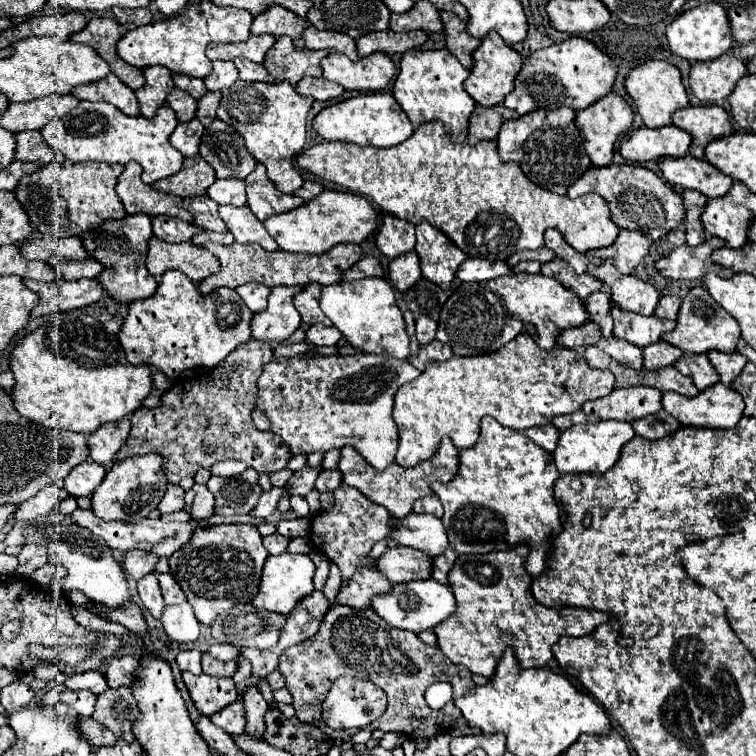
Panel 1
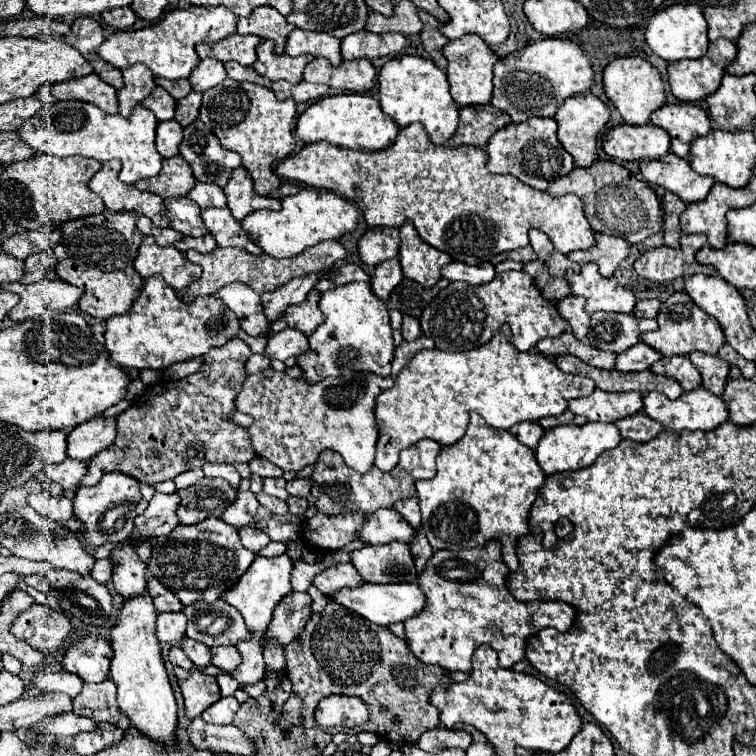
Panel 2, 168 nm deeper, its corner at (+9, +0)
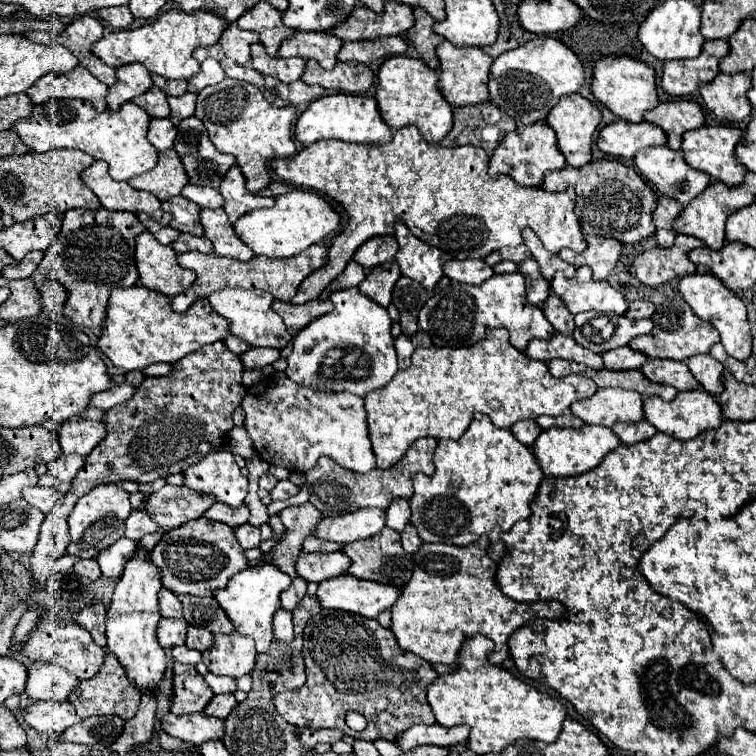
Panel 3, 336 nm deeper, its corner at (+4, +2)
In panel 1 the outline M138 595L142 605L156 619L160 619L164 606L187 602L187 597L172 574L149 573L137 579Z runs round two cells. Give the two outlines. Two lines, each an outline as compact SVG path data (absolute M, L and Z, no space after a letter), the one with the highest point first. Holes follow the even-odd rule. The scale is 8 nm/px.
M149 573L149 575L142 577L142 579L137 579L137 582L137 591L139 598L142 600L142 605L148 609L152 616L160 619L165 602L161 594L157 573Z
M157 574L162 597L164 598L165 606L177 605L187 602L187 597L176 579L172 574Z

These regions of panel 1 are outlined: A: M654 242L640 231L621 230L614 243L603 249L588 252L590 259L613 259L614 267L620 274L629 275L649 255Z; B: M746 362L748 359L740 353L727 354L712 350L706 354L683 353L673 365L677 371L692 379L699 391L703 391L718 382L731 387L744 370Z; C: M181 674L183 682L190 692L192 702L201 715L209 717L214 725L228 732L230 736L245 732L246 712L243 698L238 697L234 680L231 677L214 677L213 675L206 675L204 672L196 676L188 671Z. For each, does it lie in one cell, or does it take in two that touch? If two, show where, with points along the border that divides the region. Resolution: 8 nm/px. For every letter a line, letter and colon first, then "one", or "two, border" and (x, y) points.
A: one
B: two, border (705, 354), (707, 361), (719, 377), (719, 382)
C: two, border (239, 698), (230, 702), (209, 718)

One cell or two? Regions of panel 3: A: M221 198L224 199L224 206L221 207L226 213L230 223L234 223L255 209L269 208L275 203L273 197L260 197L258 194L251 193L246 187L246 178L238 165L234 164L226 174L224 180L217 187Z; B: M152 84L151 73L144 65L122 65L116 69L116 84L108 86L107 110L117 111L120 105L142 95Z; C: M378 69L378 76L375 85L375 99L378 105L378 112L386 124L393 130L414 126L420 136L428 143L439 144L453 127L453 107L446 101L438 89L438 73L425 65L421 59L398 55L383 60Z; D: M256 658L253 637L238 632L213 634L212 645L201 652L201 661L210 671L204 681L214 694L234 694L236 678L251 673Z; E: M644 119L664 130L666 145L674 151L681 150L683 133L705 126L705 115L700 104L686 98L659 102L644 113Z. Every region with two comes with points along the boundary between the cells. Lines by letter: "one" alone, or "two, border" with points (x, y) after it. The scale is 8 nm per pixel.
A: one
B: one
C: one
D: two, border (209, 672), (222, 675), (235, 678)
E: one

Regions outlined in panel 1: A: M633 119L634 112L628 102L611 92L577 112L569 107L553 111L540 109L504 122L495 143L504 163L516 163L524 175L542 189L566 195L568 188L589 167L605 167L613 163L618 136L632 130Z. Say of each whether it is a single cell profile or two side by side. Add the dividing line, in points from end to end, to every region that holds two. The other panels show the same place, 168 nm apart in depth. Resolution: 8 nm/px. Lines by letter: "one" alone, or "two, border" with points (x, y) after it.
A: two, border (576, 112), (573, 123), (581, 137), (583, 150), (591, 165)

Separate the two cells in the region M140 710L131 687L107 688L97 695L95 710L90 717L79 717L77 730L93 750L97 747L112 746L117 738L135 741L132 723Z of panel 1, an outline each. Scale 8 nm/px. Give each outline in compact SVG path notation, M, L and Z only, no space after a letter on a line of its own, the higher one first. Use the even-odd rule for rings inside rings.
M131 687L107 688L97 695L92 719L110 729L114 736L125 741L135 741L132 723L138 718L140 710Z
M92 716L79 717L77 730L82 735L82 738L92 745L93 750L97 747L112 746L117 740L110 729L107 729L102 723L97 723L97 721L92 719Z

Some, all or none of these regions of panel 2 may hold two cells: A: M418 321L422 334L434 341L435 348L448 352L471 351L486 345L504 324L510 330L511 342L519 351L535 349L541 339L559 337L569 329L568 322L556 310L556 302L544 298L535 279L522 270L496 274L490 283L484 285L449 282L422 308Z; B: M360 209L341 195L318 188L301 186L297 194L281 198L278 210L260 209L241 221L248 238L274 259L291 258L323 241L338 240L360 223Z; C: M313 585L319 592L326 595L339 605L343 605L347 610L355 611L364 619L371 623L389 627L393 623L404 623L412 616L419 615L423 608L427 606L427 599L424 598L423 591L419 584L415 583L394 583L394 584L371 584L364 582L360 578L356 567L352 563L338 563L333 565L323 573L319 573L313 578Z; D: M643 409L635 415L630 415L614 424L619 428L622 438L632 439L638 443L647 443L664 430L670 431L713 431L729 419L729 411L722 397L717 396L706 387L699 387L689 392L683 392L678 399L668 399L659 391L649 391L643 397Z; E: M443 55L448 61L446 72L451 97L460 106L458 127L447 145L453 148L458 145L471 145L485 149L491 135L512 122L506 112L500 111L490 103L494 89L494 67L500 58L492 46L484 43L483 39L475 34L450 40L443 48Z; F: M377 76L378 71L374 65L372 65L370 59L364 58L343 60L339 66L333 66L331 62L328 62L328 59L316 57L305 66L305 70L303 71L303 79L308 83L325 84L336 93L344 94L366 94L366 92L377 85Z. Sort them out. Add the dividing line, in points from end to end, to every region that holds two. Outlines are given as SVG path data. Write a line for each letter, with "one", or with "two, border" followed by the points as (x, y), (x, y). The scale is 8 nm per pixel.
A: one
B: one
C: two, border (364, 584), (353, 588), (341, 588), (331, 599)
D: two, border (642, 410), (653, 418), (665, 429)
E: two, border (489, 102), (468, 104), (460, 107)
F: one

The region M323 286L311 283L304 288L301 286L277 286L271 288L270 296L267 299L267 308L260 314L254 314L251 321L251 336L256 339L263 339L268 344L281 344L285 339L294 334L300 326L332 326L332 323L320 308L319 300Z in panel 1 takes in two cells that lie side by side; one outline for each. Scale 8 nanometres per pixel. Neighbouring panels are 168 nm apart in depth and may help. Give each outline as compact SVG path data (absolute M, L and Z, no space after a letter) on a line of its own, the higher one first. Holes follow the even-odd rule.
M311 283L303 288L303 291L297 292L294 296L295 309L301 315L301 322L304 327L312 324L321 324L321 326L332 326L332 323L320 308L319 300L323 286Z
M277 286L271 288L267 308L254 314L251 336L268 344L281 344L302 326L301 315L295 309L294 296L303 291L301 286Z

